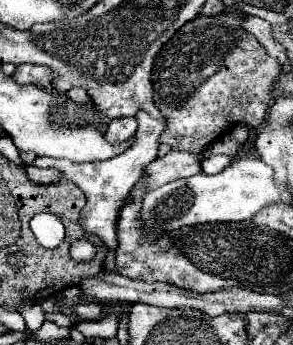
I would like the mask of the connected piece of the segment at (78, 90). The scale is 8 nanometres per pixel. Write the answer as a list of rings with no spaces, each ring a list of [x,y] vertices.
[[[73,87],[67,92],[67,97],[78,106],[93,107],[93,104],[85,104],[90,100],[87,92],[81,87]]]

